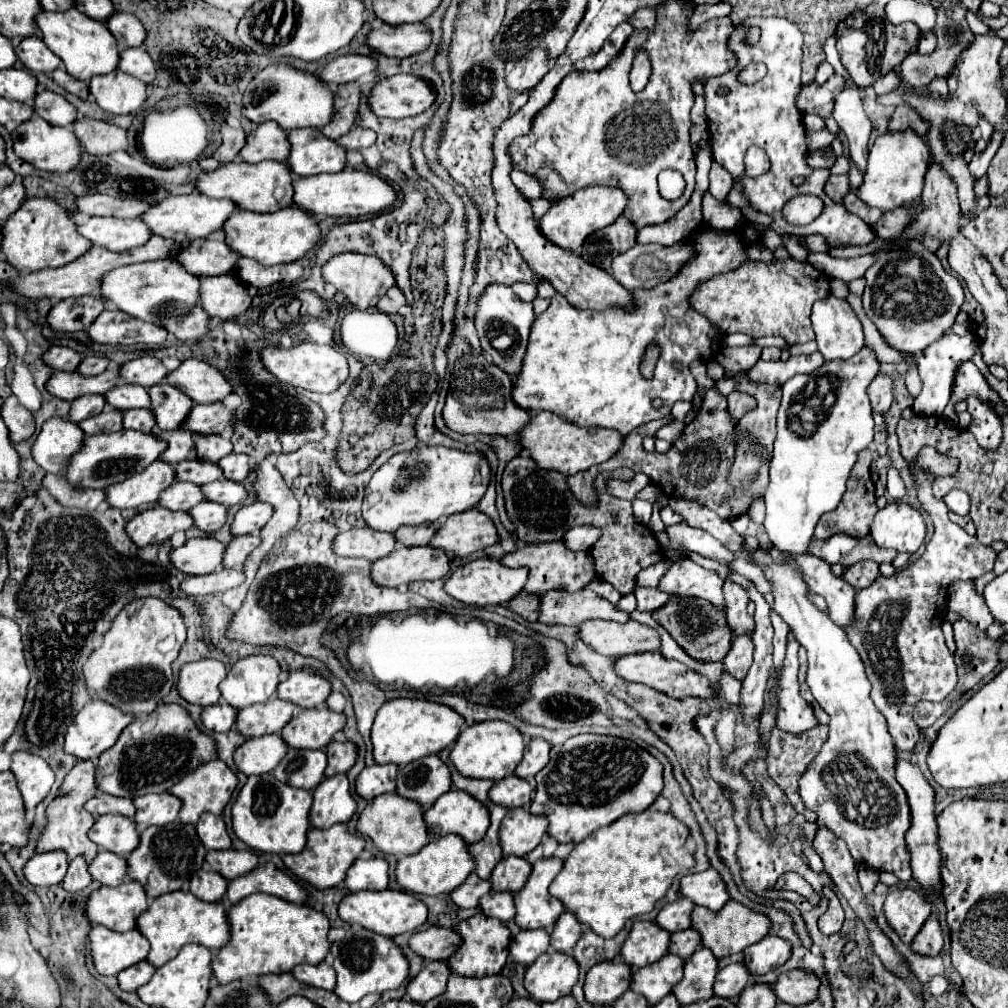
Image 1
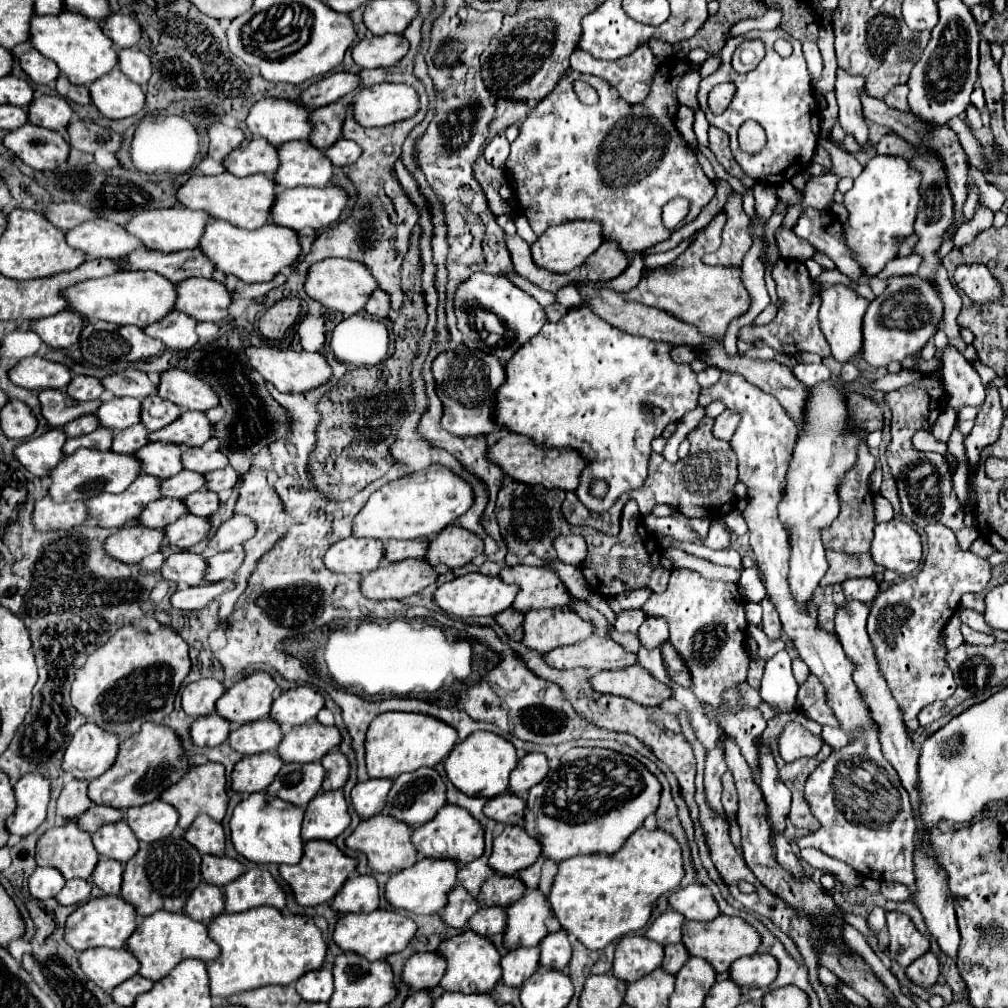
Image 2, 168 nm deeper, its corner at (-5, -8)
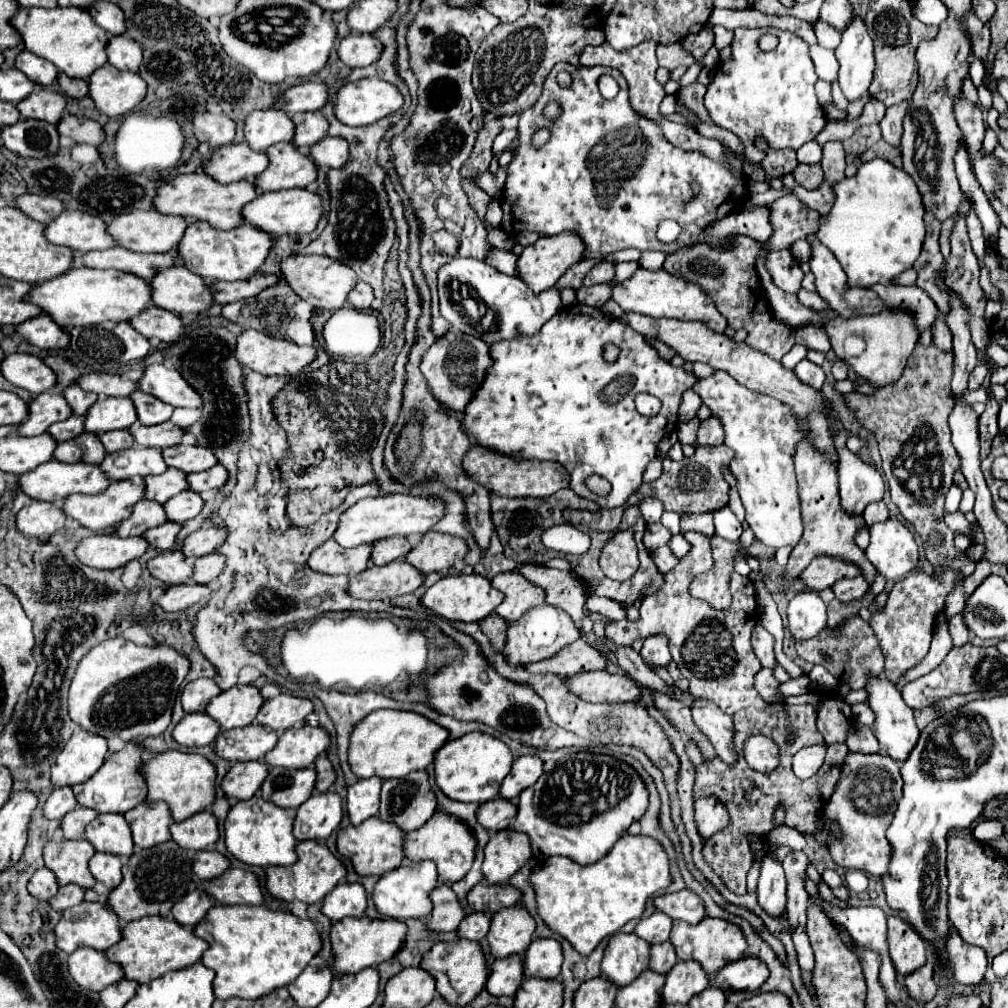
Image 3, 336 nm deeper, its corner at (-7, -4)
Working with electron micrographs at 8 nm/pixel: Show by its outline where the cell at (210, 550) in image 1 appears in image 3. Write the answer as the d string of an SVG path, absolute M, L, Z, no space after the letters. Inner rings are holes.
M164 551L148 561L148 571L164 585L178 585L188 583L194 569L186 561L186 557L182 557L182 551Z

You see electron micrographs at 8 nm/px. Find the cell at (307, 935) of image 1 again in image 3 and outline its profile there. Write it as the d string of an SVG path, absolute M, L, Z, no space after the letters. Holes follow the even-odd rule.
M214 905L194 927L194 935L208 943L200 961L216 971L212 985L216 999L222 1001L230 997L258 999L288 985L322 947L322 939L310 919L300 919L286 911L270 911L264 905Z

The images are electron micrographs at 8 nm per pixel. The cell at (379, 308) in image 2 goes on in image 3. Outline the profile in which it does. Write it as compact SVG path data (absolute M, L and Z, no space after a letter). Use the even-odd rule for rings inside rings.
M358 281L356 287L348 295L348 303L354 305L356 309L370 309L372 299L374 299L374 293L372 293L370 285L364 281Z

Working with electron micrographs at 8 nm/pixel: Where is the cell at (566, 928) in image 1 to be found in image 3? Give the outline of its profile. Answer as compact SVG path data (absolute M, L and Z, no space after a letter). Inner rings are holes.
M534 939L524 953L524 975L556 979L562 965L562 947L554 939Z

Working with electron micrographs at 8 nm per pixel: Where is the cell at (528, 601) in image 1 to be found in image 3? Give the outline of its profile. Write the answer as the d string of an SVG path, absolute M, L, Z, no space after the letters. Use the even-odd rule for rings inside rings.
M492 613L490 617L486 617L482 623L480 623L480 629L482 633L490 639L494 651L502 651L504 649L504 641L506 641L506 627L508 623L502 621L502 617L498 617L496 613Z

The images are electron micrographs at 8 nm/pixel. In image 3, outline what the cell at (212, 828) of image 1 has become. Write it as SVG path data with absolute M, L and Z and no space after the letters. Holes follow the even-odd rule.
M208 809L194 813L182 823L172 823L170 833L172 833L172 839L178 843L178 847L186 851L214 849L214 843L220 837L216 817Z

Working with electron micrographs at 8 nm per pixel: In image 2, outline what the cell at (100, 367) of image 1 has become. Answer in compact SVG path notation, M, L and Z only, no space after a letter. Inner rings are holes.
M74 375L70 385L66 387L66 393L78 401L88 401L88 399L98 399L104 391L104 385L96 377L86 377L86 375Z

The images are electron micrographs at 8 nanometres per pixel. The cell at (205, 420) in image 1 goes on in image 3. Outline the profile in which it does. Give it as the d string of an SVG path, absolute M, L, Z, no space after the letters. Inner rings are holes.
M138 421L128 429L130 435L134 437L134 445L138 447L154 447L154 449L164 449L170 445L176 445L184 431L170 421L154 425L154 427L144 427L138 425Z

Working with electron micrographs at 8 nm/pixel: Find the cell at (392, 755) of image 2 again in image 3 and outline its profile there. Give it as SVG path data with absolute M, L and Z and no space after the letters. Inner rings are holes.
M374 711L358 721L350 733L348 765L358 779L380 777L382 781L406 777L410 771L422 771L434 761L434 753L448 741L446 729L418 717L410 711Z

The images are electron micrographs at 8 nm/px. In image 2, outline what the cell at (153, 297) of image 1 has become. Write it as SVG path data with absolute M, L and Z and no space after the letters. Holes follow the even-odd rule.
M120 271L108 277L88 279L76 283L74 287L68 287L66 295L70 307L88 319L102 319L120 327L136 325L140 329L162 321L170 311L174 311L178 299L176 285L154 271Z

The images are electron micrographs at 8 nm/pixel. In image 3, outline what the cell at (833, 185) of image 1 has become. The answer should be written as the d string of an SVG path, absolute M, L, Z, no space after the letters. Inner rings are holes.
M798 163L798 167L792 171L794 181L798 185L802 185L804 189L816 189L822 183L822 167L820 165L806 165L806 163Z

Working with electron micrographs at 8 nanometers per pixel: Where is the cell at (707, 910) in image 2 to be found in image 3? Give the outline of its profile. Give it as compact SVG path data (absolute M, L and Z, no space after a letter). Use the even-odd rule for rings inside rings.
M688 889L668 893L668 895L658 895L654 899L654 907L656 911L666 913L670 919L682 919L690 925L702 921L702 917L706 915L700 897Z

